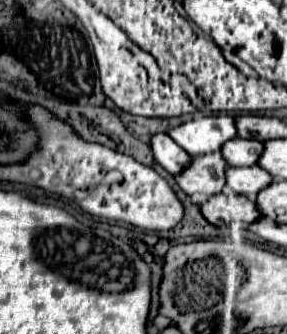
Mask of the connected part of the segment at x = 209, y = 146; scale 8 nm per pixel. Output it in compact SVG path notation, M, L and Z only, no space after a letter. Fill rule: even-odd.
M229 114L203 116L173 128L169 136L191 156L201 156L219 152L227 140L237 138L237 126L235 118Z

